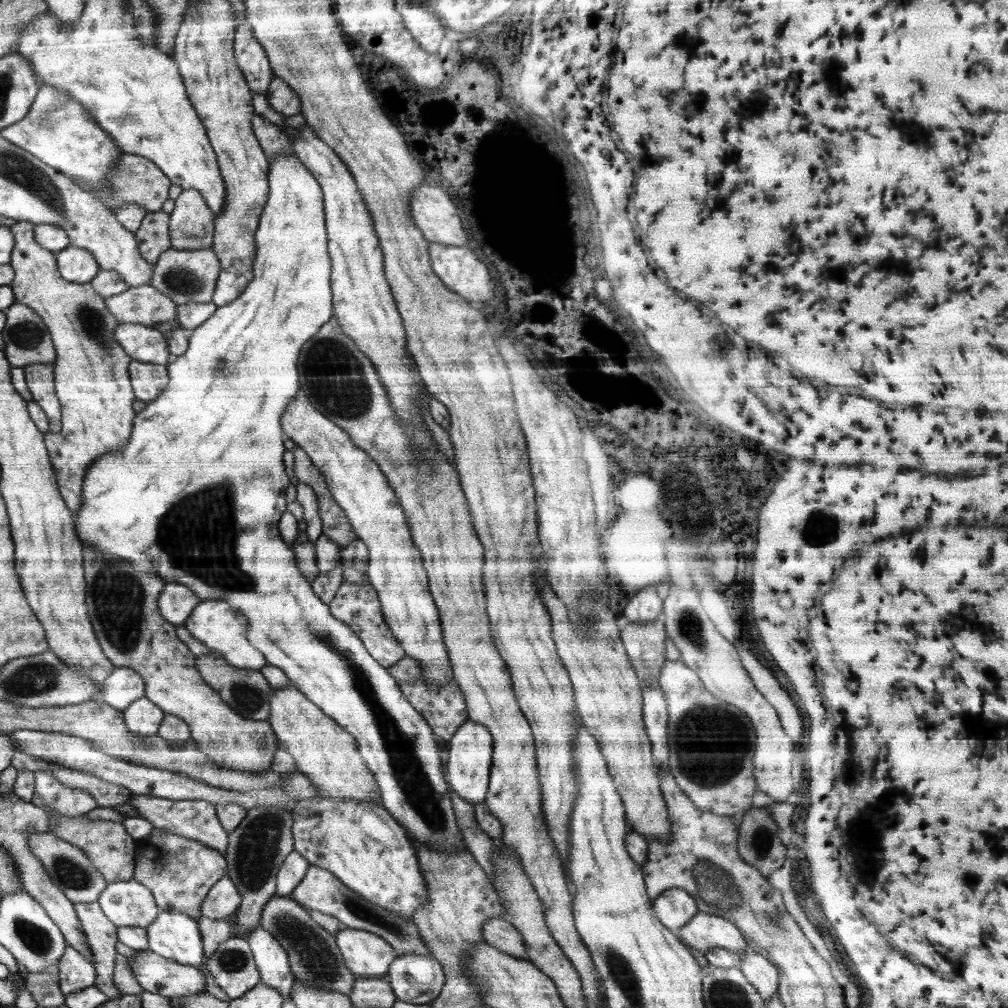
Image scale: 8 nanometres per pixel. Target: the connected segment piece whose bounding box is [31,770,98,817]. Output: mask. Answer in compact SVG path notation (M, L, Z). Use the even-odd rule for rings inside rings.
M36 770L34 775L36 777L36 786L31 804L38 805L47 813L57 812L60 813L61 816L74 817L86 815L88 812L98 807L96 799L90 795L90 792L87 792L86 790L75 790L74 788L65 786L62 782L59 782L51 772Z

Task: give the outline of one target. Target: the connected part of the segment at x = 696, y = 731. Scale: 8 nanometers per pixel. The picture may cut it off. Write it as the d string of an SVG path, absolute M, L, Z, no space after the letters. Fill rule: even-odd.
M666 660L658 680L668 704L668 773L700 811L720 817L746 813L757 787L753 778L757 736L750 719L708 692L698 674L681 660Z

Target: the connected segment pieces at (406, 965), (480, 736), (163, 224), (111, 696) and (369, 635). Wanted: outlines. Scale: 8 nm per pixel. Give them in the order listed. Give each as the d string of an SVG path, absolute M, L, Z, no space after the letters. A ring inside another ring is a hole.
M414 953L396 957L387 973L394 996L414 1004L431 1003L446 980L442 965L434 957Z
M471 719L464 722L448 742L448 755L445 771L447 784L465 802L476 806L485 801L491 772L492 736L484 724L476 724Z
M162 210L148 212L142 226L135 232L139 251L152 265L156 264L163 252L171 248L169 218L168 212Z
M115 667L98 694L102 702L121 711L145 695L146 681L143 676L128 667Z
M354 582L338 589L336 596L332 598L332 602L328 604L332 616L344 621L348 627L356 633L356 636L363 642L370 656L383 666L385 669L394 666L399 660L406 656L404 648L400 646L400 642L392 634L390 628L386 624L380 601L376 590L370 585L358 585Z

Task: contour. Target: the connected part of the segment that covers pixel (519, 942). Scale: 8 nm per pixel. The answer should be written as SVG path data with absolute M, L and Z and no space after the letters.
M490 918L488 922L483 924L482 937L498 952L504 952L504 954L516 956L520 960L529 961L526 957L524 939L512 923L500 918Z

